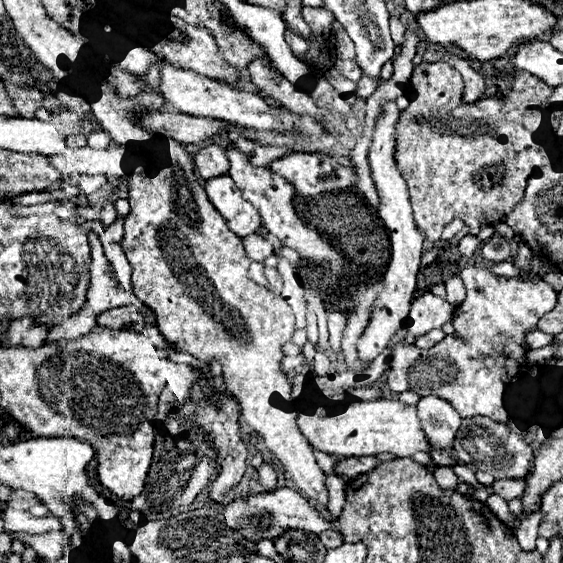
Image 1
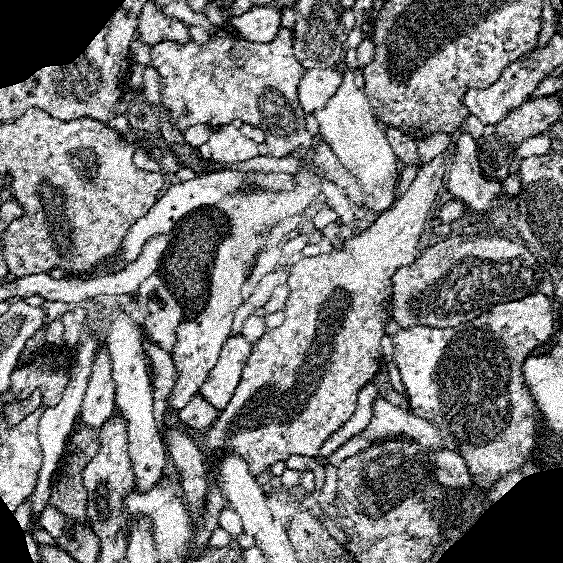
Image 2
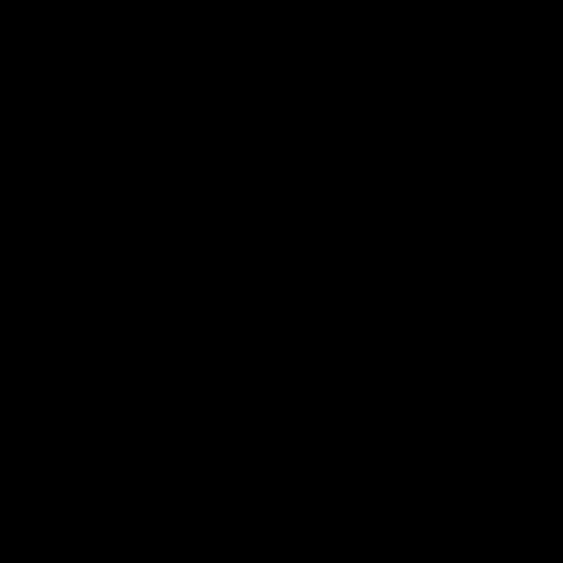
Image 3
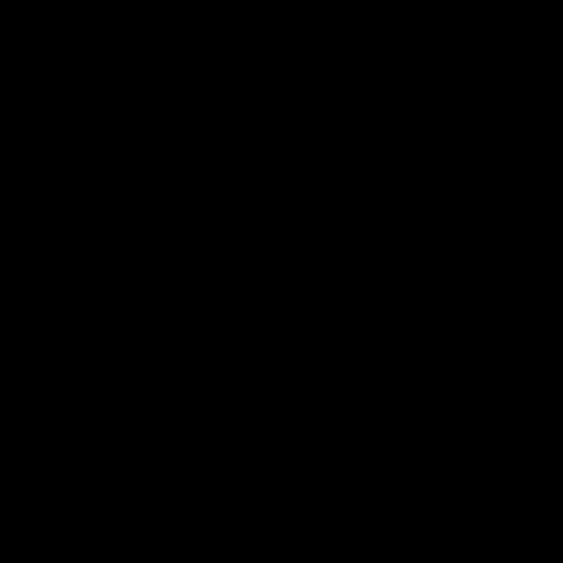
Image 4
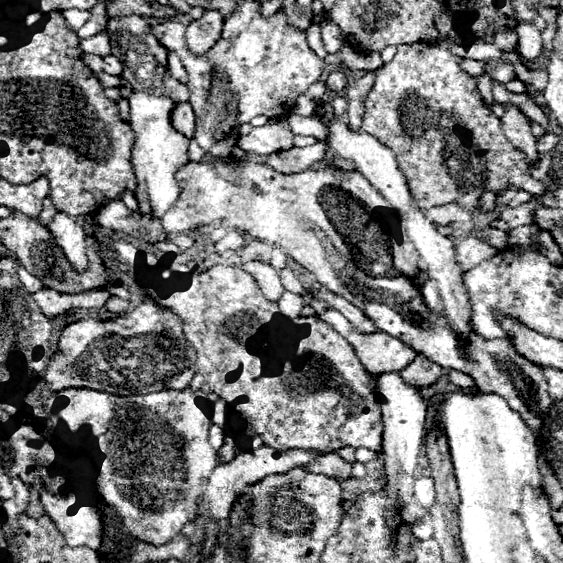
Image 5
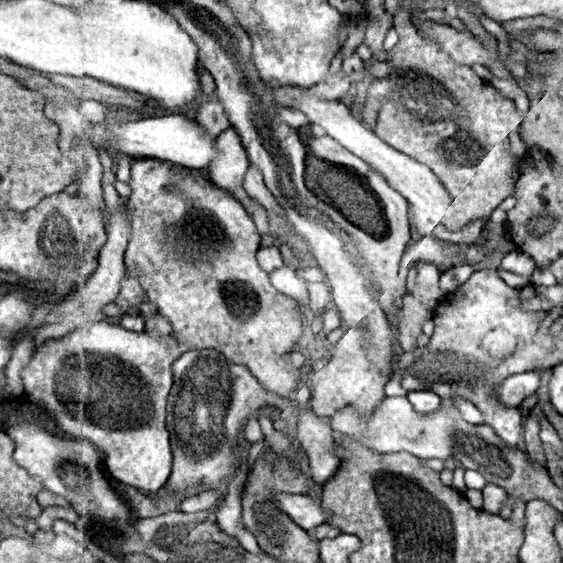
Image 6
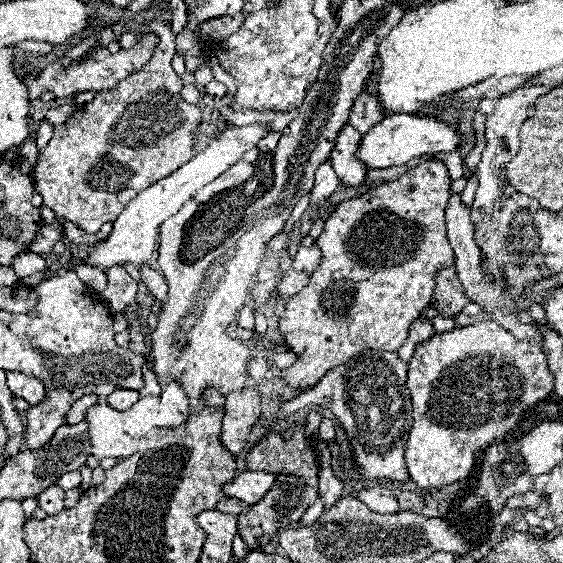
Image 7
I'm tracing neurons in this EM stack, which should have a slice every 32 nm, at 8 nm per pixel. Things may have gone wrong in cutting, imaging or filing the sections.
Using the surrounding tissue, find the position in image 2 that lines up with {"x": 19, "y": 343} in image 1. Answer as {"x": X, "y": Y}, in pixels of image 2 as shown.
{"x": 466, "y": 473}

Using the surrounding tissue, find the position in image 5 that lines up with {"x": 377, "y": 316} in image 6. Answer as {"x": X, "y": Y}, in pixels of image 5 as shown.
{"x": 267, "y": 173}

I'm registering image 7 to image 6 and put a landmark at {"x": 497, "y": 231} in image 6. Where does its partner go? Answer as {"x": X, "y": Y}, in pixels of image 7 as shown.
{"x": 48, "y": 231}

